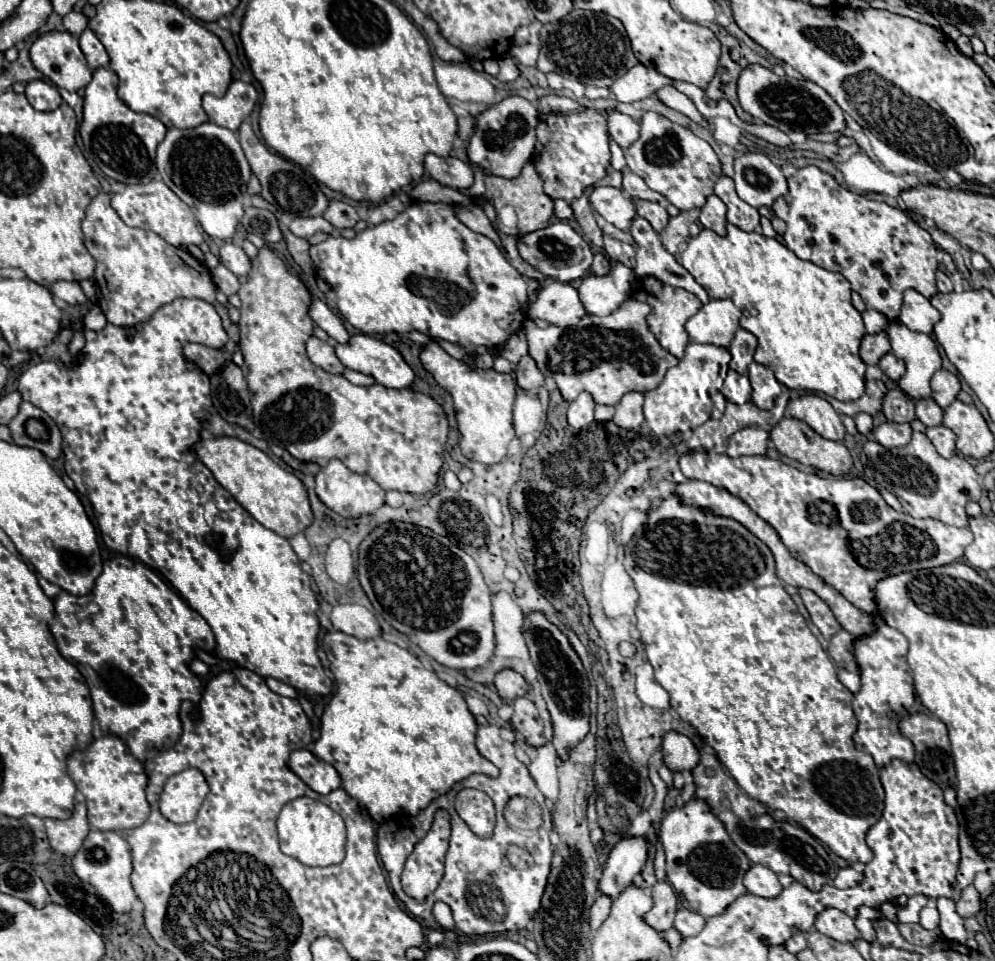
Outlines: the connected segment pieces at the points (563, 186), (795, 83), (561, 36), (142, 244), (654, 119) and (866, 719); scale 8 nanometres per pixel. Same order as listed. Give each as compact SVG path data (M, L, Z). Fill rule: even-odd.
M588 108L580 114L546 114L540 120L536 134L538 142L532 162L536 164L536 170L544 180L544 192L550 198L564 198L570 202L606 174L606 168L610 166L608 126L600 112Z
M748 64L740 72L738 102L744 112L762 120L764 124L776 126L782 132L800 130L806 136L812 136L820 132L838 132L844 128L844 112L826 90L808 80L776 76L772 70L760 64Z
M574 8L568 16L564 16L560 22L544 24L540 30L540 58L544 62L538 62L536 68L542 72L556 72L556 74L572 74L584 84L594 84L594 86L610 86L614 80L622 78L626 70L638 64L636 56L632 52L626 52L626 32L620 20L602 14L602 12L590 12L590 10L578 10Z
M100 192L88 206L86 218L82 220L84 244L88 252L96 258L96 284L100 288L100 302L98 306L106 314L106 319L116 326L132 327L140 322L146 322L150 316L164 304L172 302L180 294L194 294L194 298L202 298L212 302L226 322L228 330L228 344L224 350L212 350L202 344L186 344L184 358L204 370L208 376L216 374L224 368L236 350L240 350L240 332L238 324L234 324L228 316L224 304L216 300L216 286L212 282L210 270L206 266L190 266L180 256L176 256L176 248L168 244L164 238L150 230L130 228L126 226L120 216L110 206L110 194Z
M646 112L640 120L640 128L640 138L624 152L628 168L678 210L702 208L706 198L714 194L714 184L722 176L722 166L712 146L688 128L674 124L656 112Z
M878 622L878 628L876 632L868 634L868 636L862 636L854 642L854 656L856 656L856 662L860 666L860 676L862 676L862 688L860 692L854 696L852 700L852 708L854 708L854 714L858 718L858 730L854 734L854 744L858 750L862 752L868 752L872 754L874 762L878 768L886 766L892 758L900 758L904 762L914 762L914 746L912 742L908 742L908 738L904 738L898 730L896 730L896 722L886 718L886 712L898 712L898 706L912 706L914 704L914 674L906 662L906 652L908 652L908 640L904 638L904 634L900 634L898 630L892 630L888 624L884 622Z

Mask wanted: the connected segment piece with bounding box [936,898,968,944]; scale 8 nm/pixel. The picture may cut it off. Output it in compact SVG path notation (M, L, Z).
M938 898L938 912L940 912L940 930L944 938L966 944L966 928L964 928L964 918L956 914L956 908L950 904L948 898Z

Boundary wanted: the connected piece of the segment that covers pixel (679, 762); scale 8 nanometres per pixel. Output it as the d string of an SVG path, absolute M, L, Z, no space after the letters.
M668 732L664 736L662 756L664 764L670 770L692 770L700 760L700 754L692 740L680 732Z

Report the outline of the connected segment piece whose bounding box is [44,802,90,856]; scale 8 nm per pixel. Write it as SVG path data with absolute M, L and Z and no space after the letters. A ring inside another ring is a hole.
M76 802L72 818L68 818L68 820L46 818L44 824L46 824L46 834L50 840L50 846L64 856L74 856L90 832L84 802Z

